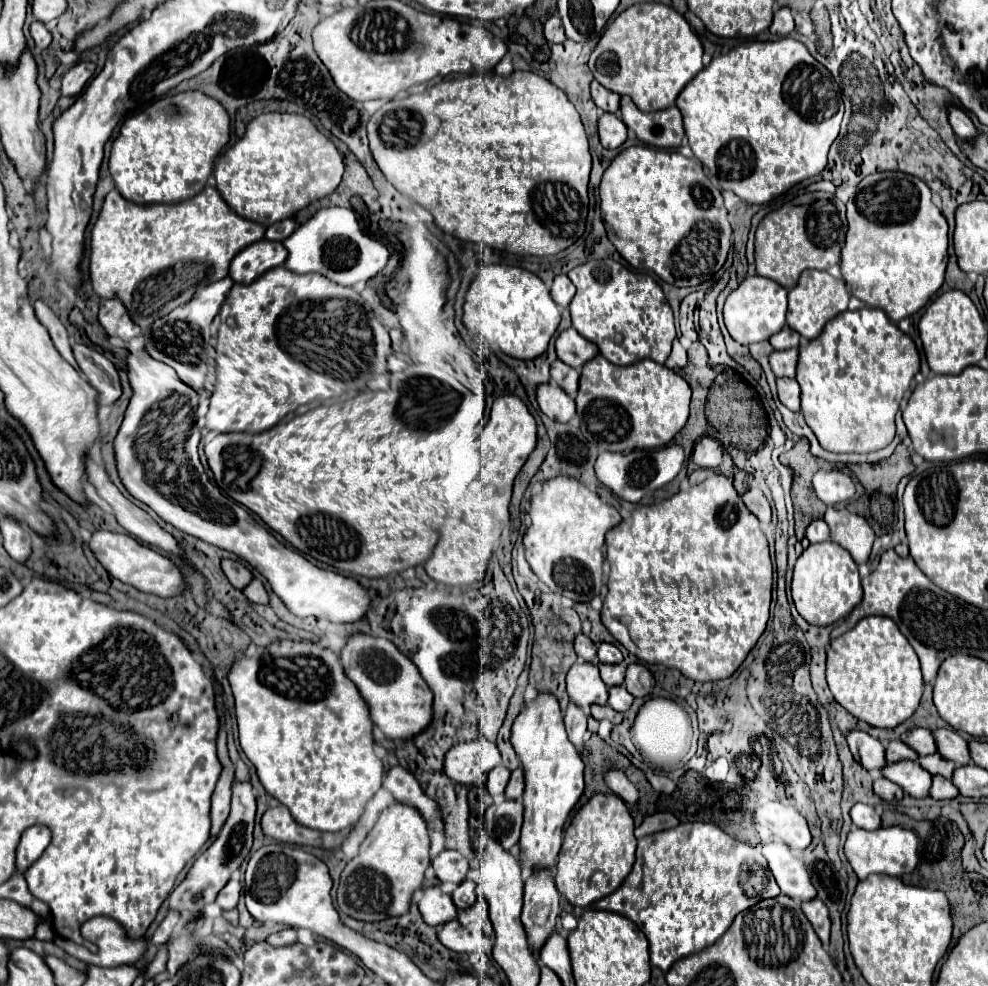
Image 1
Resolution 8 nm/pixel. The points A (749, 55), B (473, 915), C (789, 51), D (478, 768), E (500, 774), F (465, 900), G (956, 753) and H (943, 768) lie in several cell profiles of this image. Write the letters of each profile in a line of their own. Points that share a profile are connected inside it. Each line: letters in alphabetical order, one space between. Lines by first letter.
A C
B
D
E
F
G
H

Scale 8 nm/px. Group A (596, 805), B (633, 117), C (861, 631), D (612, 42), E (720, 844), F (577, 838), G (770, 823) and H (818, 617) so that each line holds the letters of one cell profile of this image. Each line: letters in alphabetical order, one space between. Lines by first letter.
A F
B
C
D
E
G
H

